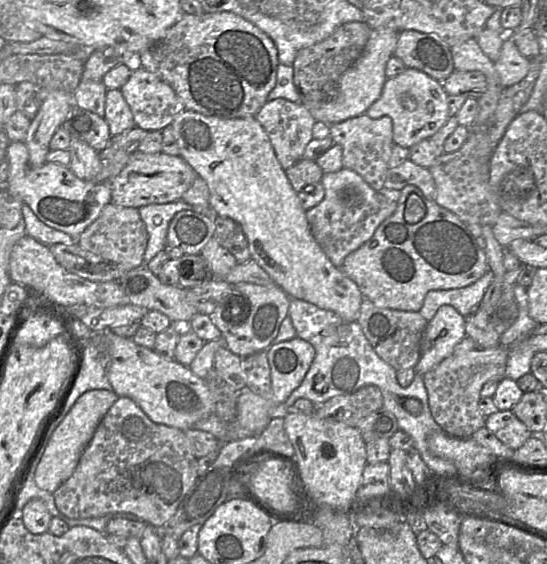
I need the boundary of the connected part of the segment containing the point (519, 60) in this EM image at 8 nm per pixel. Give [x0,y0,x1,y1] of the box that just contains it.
[494,36,530,87]

